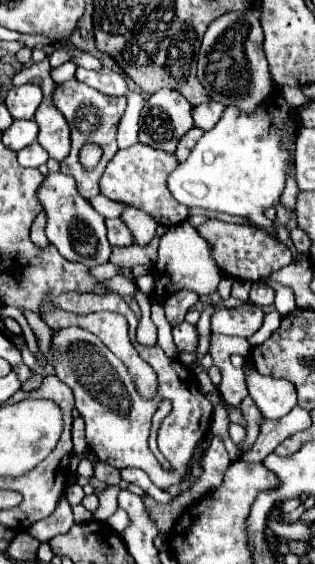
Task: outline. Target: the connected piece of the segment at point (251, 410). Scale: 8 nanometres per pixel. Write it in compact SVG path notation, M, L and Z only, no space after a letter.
M247 395L243 401L241 401L241 411L243 411L243 417L247 419L247 437L243 439L243 443L241 443L241 447L239 447L239 451L245 451L245 449L249 449L253 443L255 443L255 439L257 439L257 429L259 429L259 421L263 419L261 415L259 415L259 409L257 409L257 405L251 401L251 397Z

